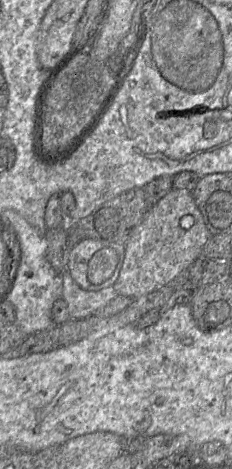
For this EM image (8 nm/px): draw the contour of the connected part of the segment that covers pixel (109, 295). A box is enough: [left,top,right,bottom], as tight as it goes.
[62,270,118,320]

